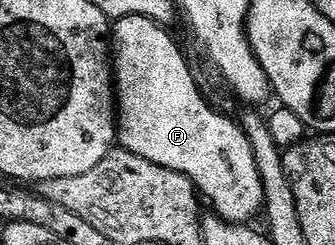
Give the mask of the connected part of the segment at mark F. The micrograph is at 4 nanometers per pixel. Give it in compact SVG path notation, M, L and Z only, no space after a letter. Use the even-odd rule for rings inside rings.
M122 17L115 20L110 27L110 55L114 60L114 94L116 106L118 108L118 143L123 150L134 153L138 157L146 157L146 161L154 161L154 165L162 165L166 169L174 169L174 173L182 173L187 179L191 179L197 192L205 200L212 202L211 210L219 219L224 219L228 223L237 225L248 225L253 222L252 218L259 216L264 210L264 190L262 189L262 177L258 177L258 165L254 165L254 153L250 149L248 139L244 136L244 128L239 122L227 119L224 115L219 115L210 104L204 100L204 95L200 92L200 87L196 84L196 79L192 76L192 67L188 64L186 56L180 52L178 44L172 40L172 35L167 26L150 21L146 17Z

